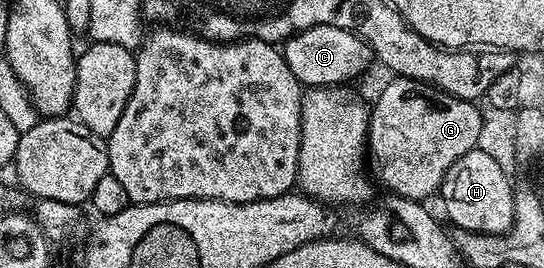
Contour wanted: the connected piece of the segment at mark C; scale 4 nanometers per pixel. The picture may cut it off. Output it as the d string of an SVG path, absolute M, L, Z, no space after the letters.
M315 25L311 29L303 29L285 40L283 54L287 69L295 73L295 77L305 89L345 85L348 79L363 74L369 63L374 62L372 49L354 31L339 29L335 25Z

